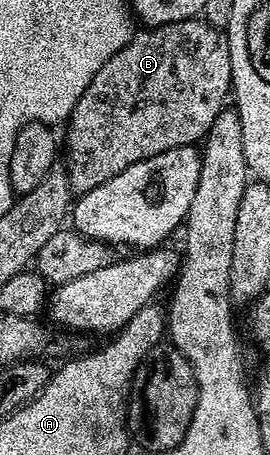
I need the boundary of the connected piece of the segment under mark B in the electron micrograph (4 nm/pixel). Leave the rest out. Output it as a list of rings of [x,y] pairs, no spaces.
[[[196,18],[173,22],[172,24],[151,26],[146,30],[136,31],[129,43],[121,50],[117,50],[117,54],[113,54],[113,58],[109,58],[109,62],[105,62],[105,66],[101,66],[101,70],[97,70],[97,74],[93,74],[93,82],[89,82],[85,94],[81,94],[77,106],[71,111],[71,115],[66,121],[67,156],[65,156],[65,163],[68,174],[68,186],[71,187],[72,193],[82,194],[93,190],[93,186],[101,186],[101,182],[109,182],[109,178],[121,174],[121,170],[125,170],[145,158],[153,158],[165,150],[173,150],[182,144],[198,145],[206,137],[207,131],[213,126],[213,118],[217,118],[217,114],[228,103],[230,92],[231,59],[229,58],[229,42],[220,29],[212,28],[202,18]]]

